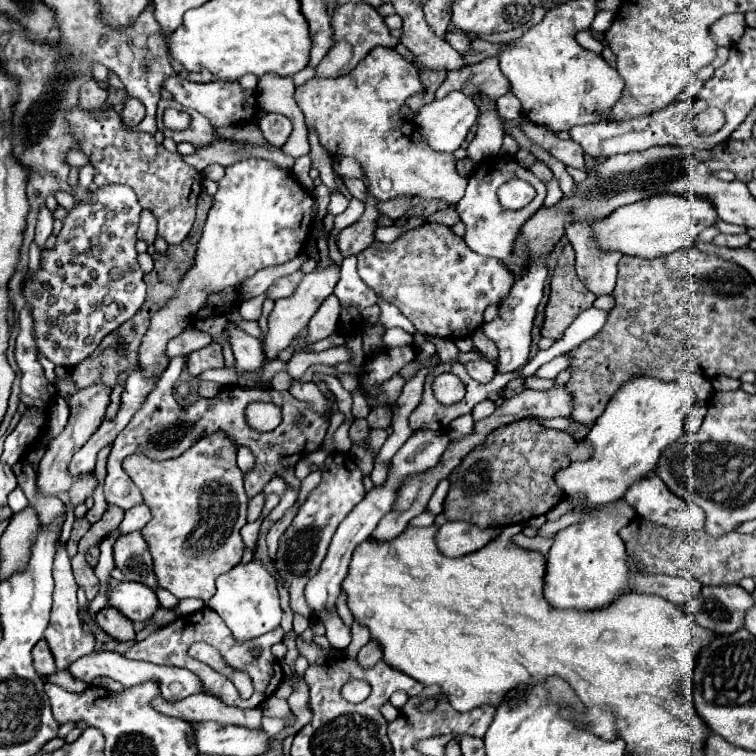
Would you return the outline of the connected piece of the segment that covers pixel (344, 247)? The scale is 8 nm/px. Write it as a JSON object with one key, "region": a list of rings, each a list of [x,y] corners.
{"region":[[[368,198],[366,212],[362,214],[362,218],[360,218],[356,224],[344,228],[344,230],[336,236],[338,252],[340,252],[344,258],[362,252],[366,246],[370,246],[370,244],[374,242],[374,228],[376,228],[378,216],[380,216],[380,212],[376,210],[376,200],[374,200],[374,198]]]}

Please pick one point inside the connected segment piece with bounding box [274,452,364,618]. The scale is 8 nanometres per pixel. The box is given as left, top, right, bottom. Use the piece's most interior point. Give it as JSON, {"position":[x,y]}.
{"position":[304,544]}

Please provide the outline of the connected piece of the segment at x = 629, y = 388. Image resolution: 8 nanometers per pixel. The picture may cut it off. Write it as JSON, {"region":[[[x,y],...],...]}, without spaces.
{"region":[[[638,376],[626,382],[582,440],[592,446],[590,458],[572,462],[568,468],[556,472],[554,480],[558,488],[568,498],[582,496],[588,506],[604,506],[622,500],[632,484],[656,472],[656,462],[664,448],[684,434],[682,420],[694,402],[696,398],[692,390],[688,394],[688,390],[676,382],[660,382],[648,376]]]}

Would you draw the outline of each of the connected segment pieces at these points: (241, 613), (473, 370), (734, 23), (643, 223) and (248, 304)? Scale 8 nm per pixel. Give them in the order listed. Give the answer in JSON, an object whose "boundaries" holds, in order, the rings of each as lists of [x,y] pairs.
{"boundaries":[[[[252,560],[248,564],[238,564],[230,572],[220,574],[216,578],[216,594],[206,602],[206,606],[212,608],[226,622],[236,642],[252,640],[270,630],[276,630],[282,620],[276,580],[266,572],[266,568],[258,560]]],[[[486,360],[468,362],[468,364],[466,364],[466,370],[468,370],[468,374],[470,374],[476,382],[480,382],[480,384],[490,382],[490,380],[494,378],[494,374],[496,374],[496,366],[490,364],[490,362],[486,362]]],[[[726,14],[716,22],[716,26],[712,26],[712,32],[720,46],[732,46],[740,36],[744,36],[744,26],[744,14]]],[[[660,194],[638,200],[636,204],[620,206],[612,216],[596,224],[596,240],[602,250],[620,250],[626,256],[656,258],[690,246],[698,234],[716,222],[716,208],[704,198]]],[[[260,294],[256,298],[250,298],[246,302],[240,304],[240,316],[244,320],[258,320],[260,314],[262,314],[262,304],[266,300],[266,294]]]]}

